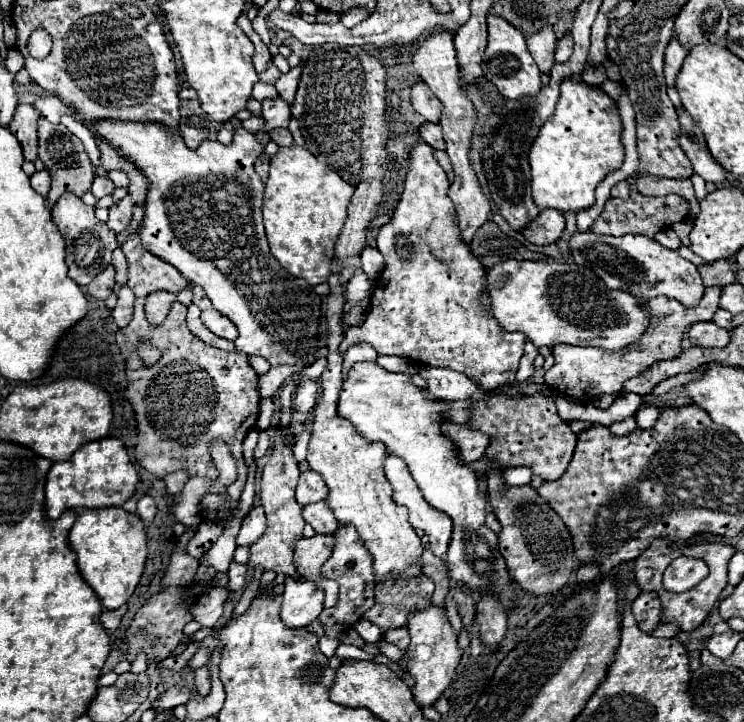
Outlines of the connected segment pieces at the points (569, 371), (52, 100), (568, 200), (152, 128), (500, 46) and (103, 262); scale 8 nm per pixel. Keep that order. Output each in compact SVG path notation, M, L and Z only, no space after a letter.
M706 287L704 297L696 307L684 307L676 303L676 299L668 299L668 297L656 297L642 303L642 309L648 311L650 315L650 325L646 327L646 331L636 343L620 351L604 351L602 347L572 347L566 343L560 343L560 347L552 347L552 355L556 363L544 375L546 385L554 387L558 393L572 397L576 401L592 399L604 393L616 395L616 391L622 389L624 381L638 377L652 363L662 359L676 359L682 353L684 333L696 321L712 321L718 309L720 295L722 295L722 287Z
M44 95L44 97L38 97L34 101L34 107L40 111L40 115L44 115L50 123L58 123L60 121L60 115L68 113L68 115L74 115L70 107L66 107L56 95Z
M562 81L554 115L542 125L528 153L532 199L536 207L572 213L592 207L596 185L608 171L618 169L624 161L620 133L622 123L616 103L602 89L588 87L586 83Z
M104 121L94 125L94 135L120 149L124 157L128 157L144 171L144 175L148 175L152 185L148 187L144 219L140 227L142 245L150 253L160 255L164 261L174 265L192 285L200 285L206 291L212 307L236 325L236 349L246 355L260 355L270 365L296 365L300 361L312 363L318 351L322 301L320 295L314 293L312 285L282 269L268 251L262 227L264 183L254 173L254 161L262 153L264 145L256 141L254 133L240 127L230 145L206 139L194 151L184 145L178 131L170 133L158 123Z
M488 13L488 47L484 55L484 77L490 79L498 91L508 99L532 97L540 91L540 71L526 49L526 37L496 13Z
M64 193L52 207L52 219L58 225L64 243L66 243L66 263L68 263L68 275L78 283L90 283L110 261L112 251L118 247L116 233L106 227L104 221L100 221L94 215L94 207L82 203L78 195Z

